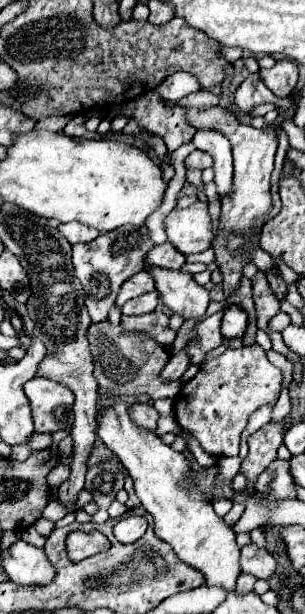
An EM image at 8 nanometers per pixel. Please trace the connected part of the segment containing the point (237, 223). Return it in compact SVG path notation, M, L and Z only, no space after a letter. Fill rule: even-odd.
M186 106L186 120L190 120L190 124L194 128L214 128L218 132L222 132L224 136L228 136L230 144L232 144L232 154L234 154L234 188L230 196L220 196L222 200L222 214L220 214L220 232L216 236L216 240L212 242L212 248L216 252L216 264L222 272L222 286L224 286L224 294L226 298L232 298L240 286L242 280L242 270L248 262L252 262L250 258L250 248L254 246L256 238L260 236L260 230L264 226L266 216L272 210L272 194L270 194L270 174L274 168L274 156L276 156L276 148L278 148L278 138L276 138L276 128L280 124L280 118L276 120L274 126L268 126L266 130L256 130L252 126L242 126L236 116L220 106L210 106L204 110ZM236 236L242 236L244 242L240 246L240 250L232 252L228 248L228 242Z

